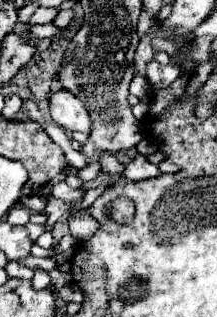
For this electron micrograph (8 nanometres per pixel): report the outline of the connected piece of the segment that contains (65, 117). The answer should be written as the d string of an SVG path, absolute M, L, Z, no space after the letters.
M61 89L61 91L53 93L49 99L49 107L51 107L53 121L59 127L69 129L69 131L89 133L89 129L91 129L89 113L87 113L85 105L71 91Z

